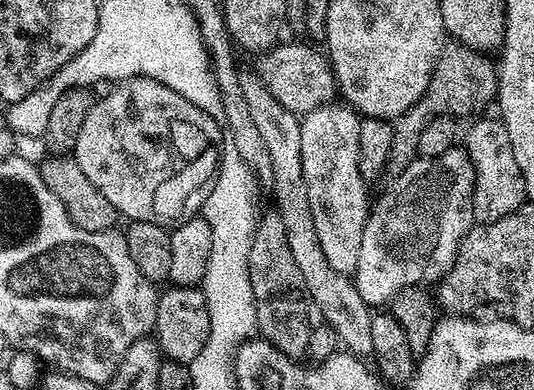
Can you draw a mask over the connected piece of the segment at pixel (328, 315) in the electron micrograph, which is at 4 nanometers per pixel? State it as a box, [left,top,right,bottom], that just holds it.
[242,76,374,356]

